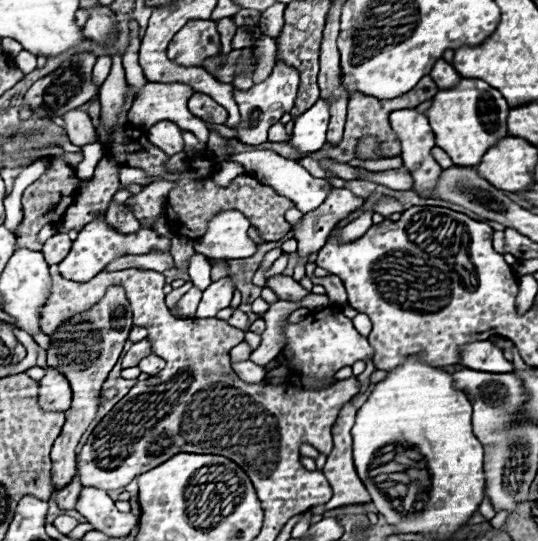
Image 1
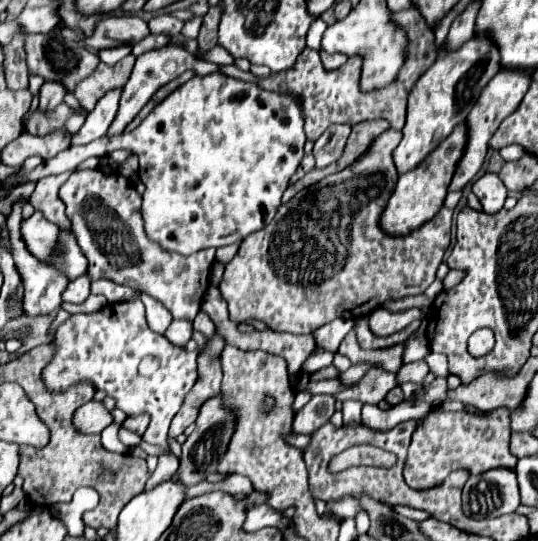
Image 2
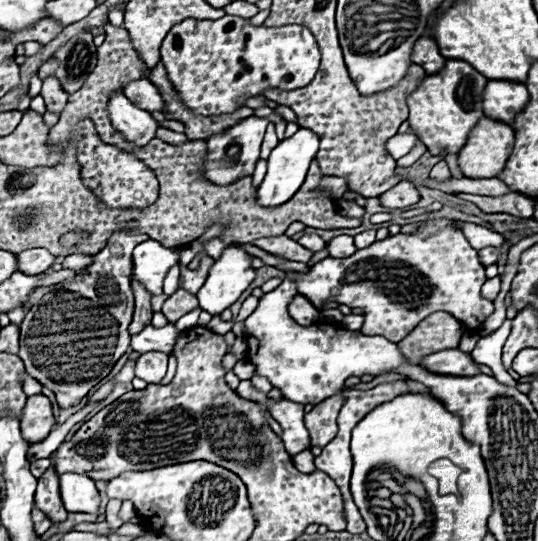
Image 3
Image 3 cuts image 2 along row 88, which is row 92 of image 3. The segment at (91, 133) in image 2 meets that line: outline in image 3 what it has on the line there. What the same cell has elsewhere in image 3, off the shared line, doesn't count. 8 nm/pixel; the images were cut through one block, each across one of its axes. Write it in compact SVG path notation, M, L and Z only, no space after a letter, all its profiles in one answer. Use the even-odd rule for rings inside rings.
M122 92L110 96L108 118L112 126L136 146L146 146L146 142L150 142L158 130L158 122L146 110L134 106Z

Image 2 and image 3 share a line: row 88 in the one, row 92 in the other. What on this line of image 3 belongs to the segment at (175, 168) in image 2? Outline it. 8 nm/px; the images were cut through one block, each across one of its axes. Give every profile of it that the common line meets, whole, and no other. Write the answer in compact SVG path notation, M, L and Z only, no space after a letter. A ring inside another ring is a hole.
M226 14L218 20L182 20L164 38L160 58L186 108L190 106L200 116L220 116L244 108L248 98L260 96L270 88L296 90L308 86L318 72L320 48L304 26L266 28Z

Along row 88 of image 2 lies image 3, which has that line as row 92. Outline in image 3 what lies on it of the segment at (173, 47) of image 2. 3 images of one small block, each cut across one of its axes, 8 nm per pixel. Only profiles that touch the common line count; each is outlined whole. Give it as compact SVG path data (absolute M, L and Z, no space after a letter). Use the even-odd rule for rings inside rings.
M140 78L136 82L128 82L124 86L124 96L130 102L134 102L138 108L148 110L148 112L164 108L164 102L162 102L162 96L160 96L158 88L148 78Z

